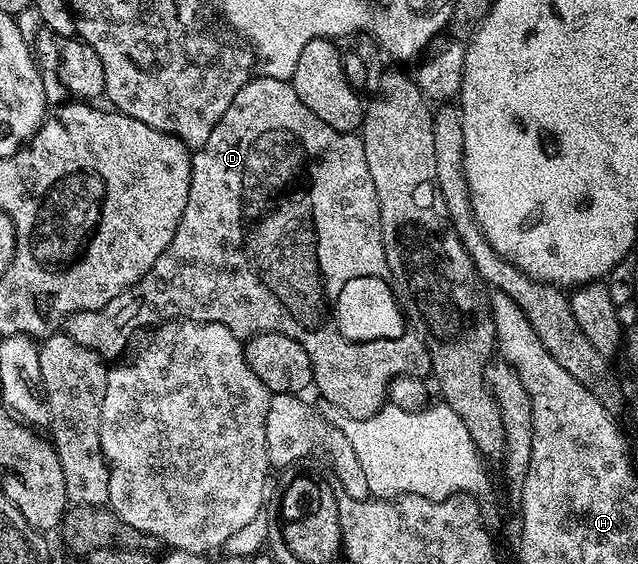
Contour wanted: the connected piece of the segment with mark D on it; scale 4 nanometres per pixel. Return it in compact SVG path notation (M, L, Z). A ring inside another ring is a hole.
M259 74L253 75L252 79L246 82L246 86L242 86L242 90L234 94L234 102L230 102L226 114L222 114L222 118L218 118L218 122L212 126L210 138L206 138L204 145L193 155L186 210L182 210L182 222L178 222L178 230L174 230L170 246L162 250L158 262L150 266L148 273L134 286L118 294L118 298L106 302L106 306L98 310L75 312L73 316L67 317L66 334L74 338L74 342L82 342L86 350L94 350L103 356L105 361L112 362L129 351L130 341L137 334L166 324L169 320L197 320L200 324L221 324L241 338L255 336L257 332L285 332L302 346L302 350L306 350L306 354L310 354L315 391L320 391L320 396L326 403L333 404L340 412L345 412L348 420L365 420L385 407L388 387L394 378L424 378L432 371L432 359L426 350L424 339L415 330L399 332L400 320L402 324L400 301L396 295L392 271L386 262L386 250L380 229L378 194L374 190L374 178L370 178L370 166L366 166L363 139L350 132L334 130L334 126L326 126L326 122L322 122L322 118L318 118L318 114L314 114L314 110L310 110L310 106L306 106L302 98L298 98L289 81Z

